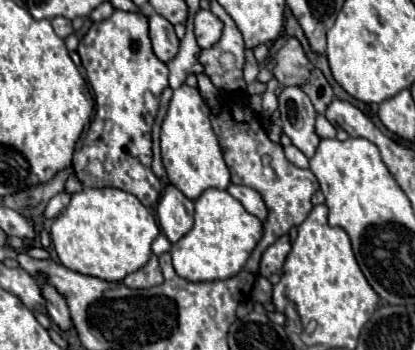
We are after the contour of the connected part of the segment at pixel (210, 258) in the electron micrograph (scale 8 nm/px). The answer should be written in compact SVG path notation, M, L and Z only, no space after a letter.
M205 190L195 200L195 224L193 228L175 244L171 244L171 258L175 272L189 280L225 280L235 276L243 264L247 262L249 254L257 246L261 238L263 224L259 218L249 214L239 200L235 200L227 190Z

